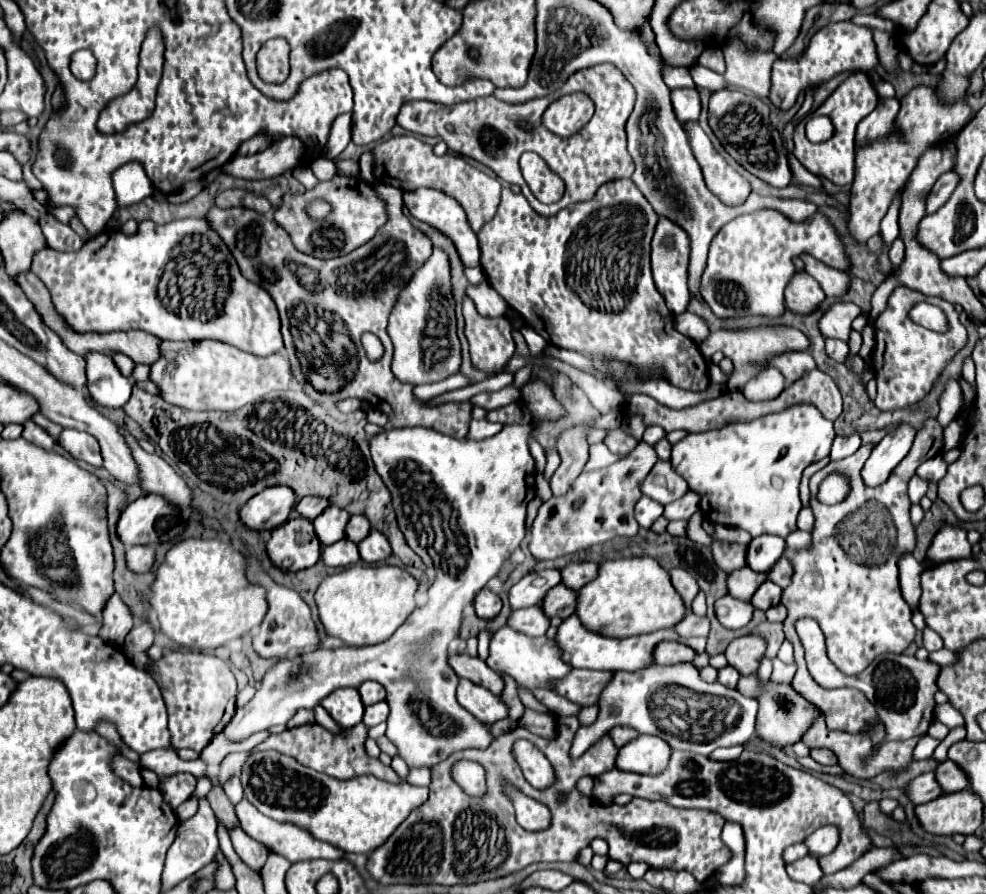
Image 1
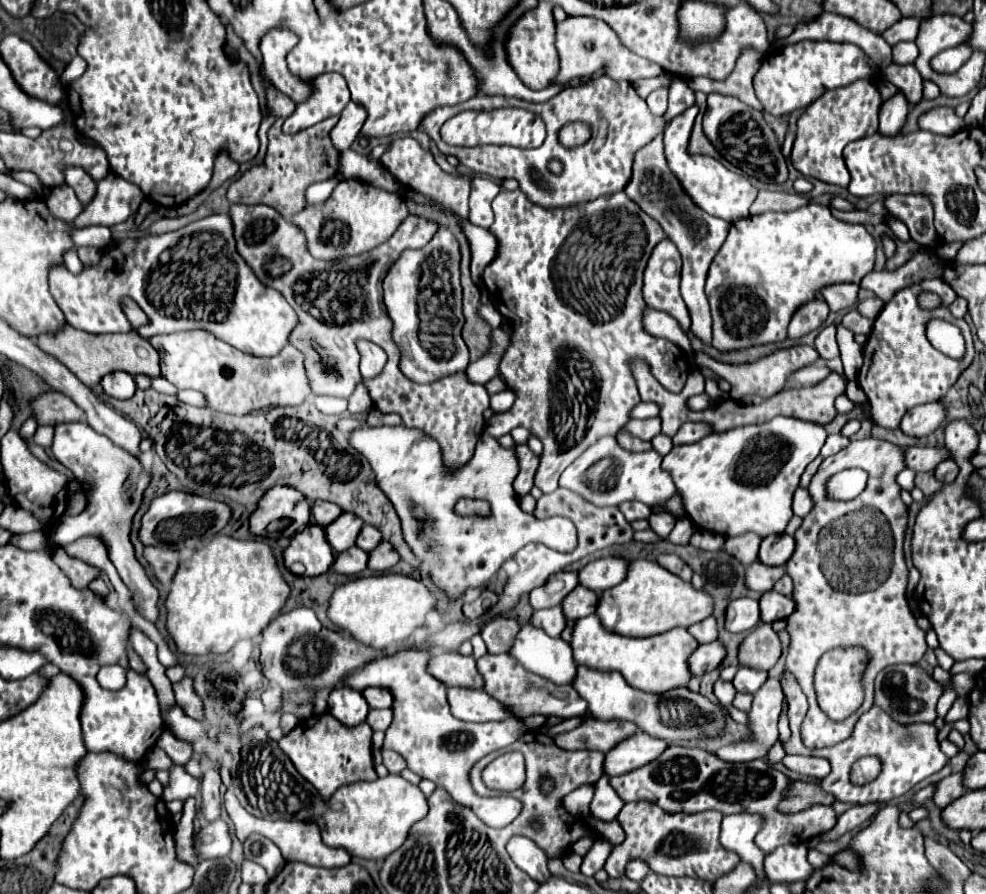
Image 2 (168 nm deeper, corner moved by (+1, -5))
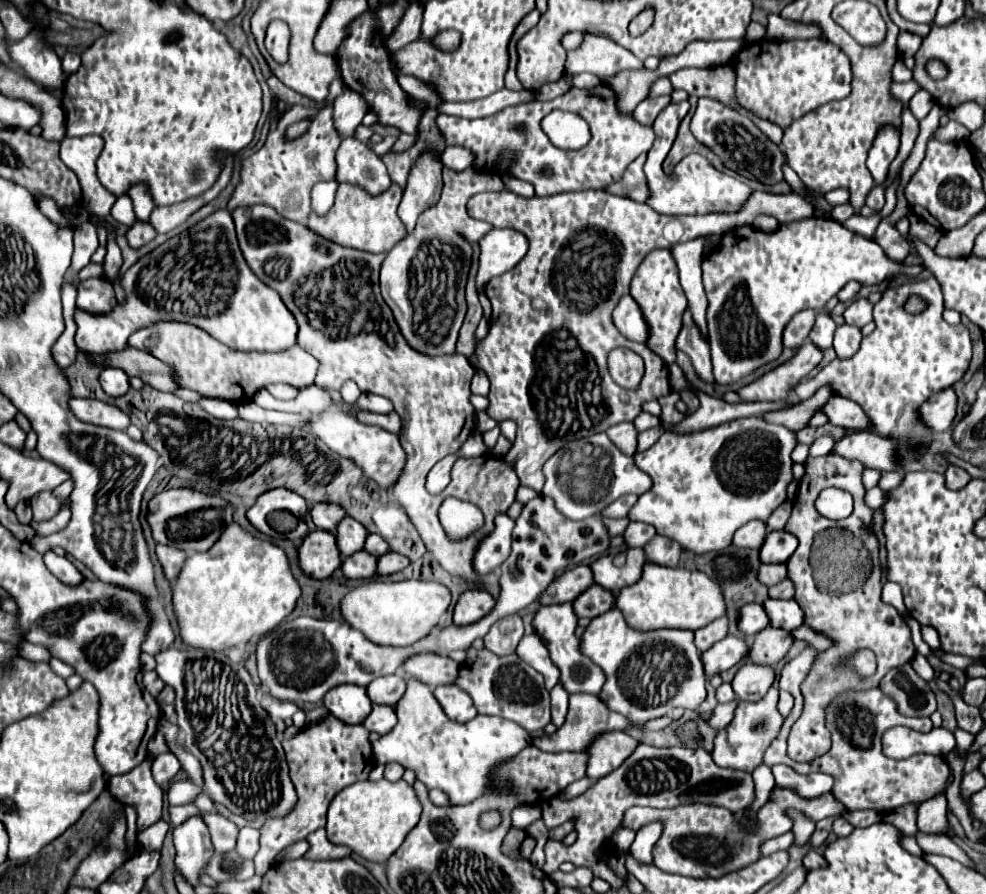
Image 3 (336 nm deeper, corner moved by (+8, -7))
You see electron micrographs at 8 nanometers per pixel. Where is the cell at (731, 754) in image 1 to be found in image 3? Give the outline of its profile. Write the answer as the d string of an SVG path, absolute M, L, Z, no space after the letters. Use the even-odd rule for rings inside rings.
M772 687L764 699L756 703L748 701L738 701L738 707L734 711L734 719L730 721L728 727L720 729L716 739L714 739L714 763L720 767L730 767L730 769L740 769L746 773L752 773L756 767L760 767L764 761L764 751L770 747L770 743L778 737L780 727L784 723L784 717L778 711L778 689Z

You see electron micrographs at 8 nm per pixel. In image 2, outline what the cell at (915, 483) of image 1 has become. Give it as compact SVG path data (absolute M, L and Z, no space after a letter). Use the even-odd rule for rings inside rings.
M903 469L897 475L897 483L901 485L901 489L905 489L905 491L911 493L915 489L915 471L913 469Z

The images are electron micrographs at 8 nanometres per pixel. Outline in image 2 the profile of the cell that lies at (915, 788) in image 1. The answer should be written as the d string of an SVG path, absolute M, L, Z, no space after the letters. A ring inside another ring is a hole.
M949 775L935 785L935 793L933 793L931 801L939 809L943 809L943 807L947 807L947 803L951 803L953 799L957 799L963 793L965 793L965 787L961 785L961 775Z

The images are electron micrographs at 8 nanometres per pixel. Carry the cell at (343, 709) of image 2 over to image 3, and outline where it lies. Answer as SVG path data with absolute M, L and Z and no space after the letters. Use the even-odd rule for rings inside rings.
M344 683L330 689L324 697L324 705L334 717L338 717L348 725L362 723L372 711L372 703L370 697L366 695L366 687L352 683Z

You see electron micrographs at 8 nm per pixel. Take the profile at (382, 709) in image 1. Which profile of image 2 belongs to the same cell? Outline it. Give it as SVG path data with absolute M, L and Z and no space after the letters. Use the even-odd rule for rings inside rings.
M373 709L373 711L369 711L369 715L367 715L365 721L369 723L369 727L373 731L385 731L389 727L391 719L393 719L391 709Z

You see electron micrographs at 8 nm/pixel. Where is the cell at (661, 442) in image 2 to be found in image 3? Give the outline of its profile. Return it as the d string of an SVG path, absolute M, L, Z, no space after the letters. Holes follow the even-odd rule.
M658 425L658 427L652 427L652 429L646 429L646 431L642 431L640 435L638 435L638 451L644 451L644 449L648 449L648 447L652 447L656 441L658 441L658 437L664 433L664 429Z

